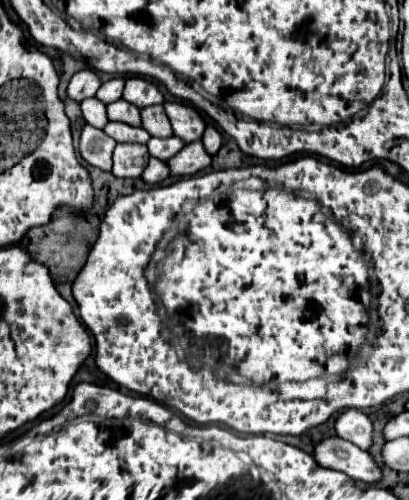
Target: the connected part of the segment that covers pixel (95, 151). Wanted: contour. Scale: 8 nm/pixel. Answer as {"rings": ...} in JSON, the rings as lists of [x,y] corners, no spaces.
{"rings":[[[85,125],[81,131],[81,143],[79,153],[81,157],[103,171],[111,171],[111,153],[115,149],[115,141],[109,139],[101,129],[95,129],[91,125]]]}

